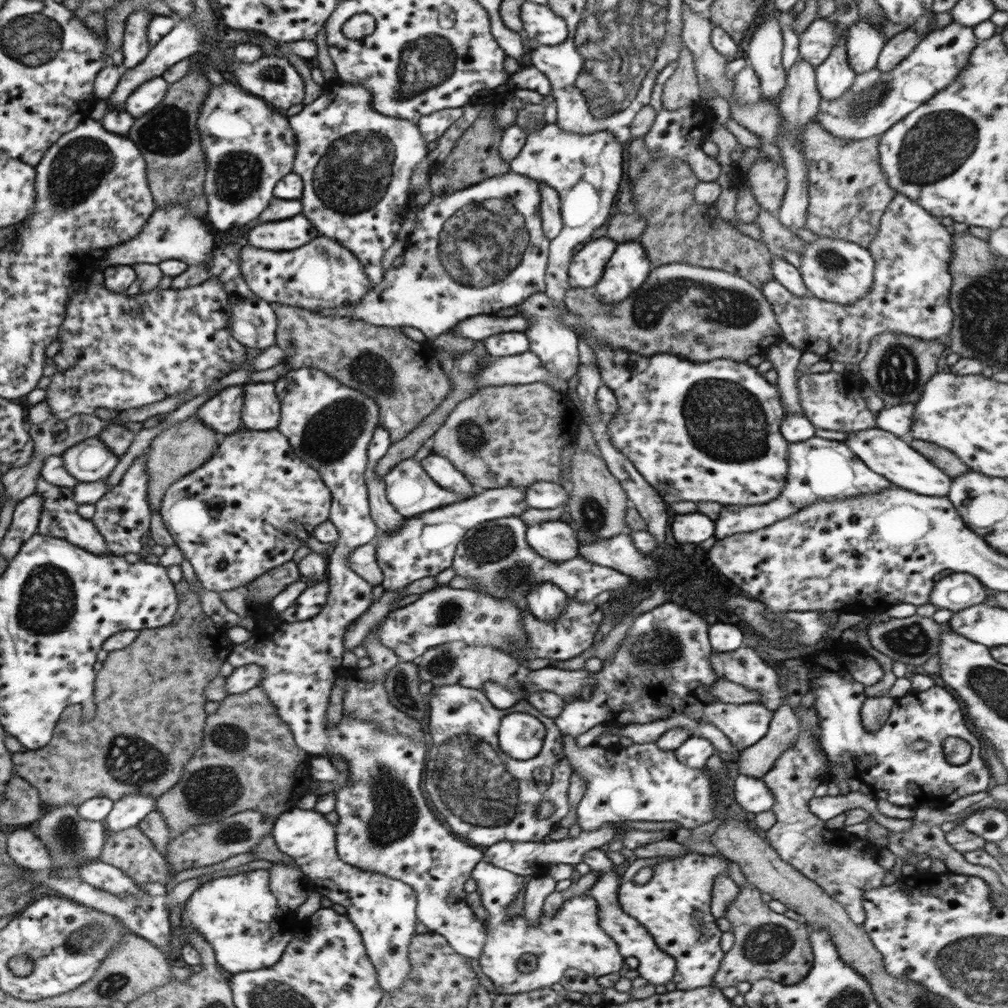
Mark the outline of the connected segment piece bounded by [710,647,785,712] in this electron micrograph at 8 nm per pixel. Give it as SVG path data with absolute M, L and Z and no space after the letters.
M738 648L728 653L712 650L710 664L719 679L760 691L761 706L772 712L780 710L785 693L780 689L778 673L753 648Z

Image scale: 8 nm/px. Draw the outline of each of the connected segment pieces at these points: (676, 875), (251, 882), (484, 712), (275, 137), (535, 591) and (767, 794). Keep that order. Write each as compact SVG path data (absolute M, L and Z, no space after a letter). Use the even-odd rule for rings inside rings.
M686 853L680 857L664 859L653 866L653 875L645 884L634 882L634 875L642 866L645 860L650 858L632 858L631 865L622 874L620 886L618 887L618 902L621 909L633 917L646 929L655 940L660 950L669 954L675 960L675 982L678 990L694 990L703 986L713 985L714 975L718 972L725 953L720 947L720 936L722 930L718 928L717 920L710 911L712 886L718 876L727 875L728 861L718 855L703 855L700 853Z
M258 869L222 876L208 881L192 893L184 903L185 909L181 916L180 935L196 931L200 938L208 941L213 950L217 951L218 964L223 970L233 974L249 970L260 970L272 966L284 954L288 943L294 938L294 931L303 926L294 912L282 913L277 898L269 887L269 870Z
M459 685L435 686L430 695L429 712L425 726L432 736L432 748L427 752L426 781L424 788L436 806L436 810L446 818L458 838L476 846L492 846L496 842L540 842L553 827L568 814L571 766L565 757L563 735L554 723L530 706L526 701L516 702L508 710L498 710L481 691ZM522 712L534 716L545 726L546 747L530 760L514 760L499 745L499 727L504 716ZM542 802L551 802L554 810L548 818L536 816Z
M228 79L224 85L211 86L202 113L197 121L202 144L206 152L205 195L209 200L206 218L218 230L249 226L274 198L274 188L284 176L293 173L297 153L297 138L283 111L272 107L263 98L243 90L236 82Z
M539 582L527 592L529 611L538 619L556 620L567 603L567 594L551 582Z
M740 773L734 782L734 800L752 816L771 810L775 805L775 794L761 779Z

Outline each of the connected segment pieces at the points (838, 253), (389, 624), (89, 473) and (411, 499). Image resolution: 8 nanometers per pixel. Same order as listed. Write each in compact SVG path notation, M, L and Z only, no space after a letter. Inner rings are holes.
M818 235L814 242L804 244L799 259L798 267L804 284L810 294L820 300L842 304L842 306L854 304L866 298L866 294L870 292L873 285L874 257L866 247L854 244L854 242Z
M446 583L444 586L436 587L421 594L421 597L415 602L402 608L393 608L380 622L377 635L378 640L382 642L382 646L386 646L388 650L394 650L394 654L398 656L401 662L417 661L429 649L450 642L462 641L472 647L492 646L527 666L531 659L518 654L518 649L528 641L529 635L524 628L522 619L522 609L513 600L499 599L494 595L484 591L475 591L474 589L452 588Z
M98 437L88 438L68 448L61 457L67 473L78 483L105 480L120 461L119 456L106 447Z
M413 457L399 462L399 464L394 466L394 468L383 477L383 479L387 484L386 492L388 502L390 502L390 504L396 509L396 512L399 512L405 518L418 516L423 512L428 512L455 503L456 501L468 499L438 486L438 484L426 474L421 463L414 460Z

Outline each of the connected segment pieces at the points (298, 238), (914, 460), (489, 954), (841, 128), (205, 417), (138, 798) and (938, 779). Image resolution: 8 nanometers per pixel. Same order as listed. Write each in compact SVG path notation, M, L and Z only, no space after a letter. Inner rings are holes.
M297 214L286 220L264 222L254 226L254 230L250 230L248 234L246 244L278 252L304 246L316 236L318 234L310 220L303 214Z
M876 426L868 430L848 433L848 438L844 442L870 470L881 474L900 488L933 497L947 496L950 490L953 478L930 462L923 454L910 447L908 440L904 438L900 439L895 434L880 430Z
M481 860L474 867L471 878L476 881L482 906L488 912L488 922L485 923L487 937L482 954L477 959L482 972L496 986L494 996L558 987L567 968L577 968L596 978L626 969L625 958L620 954L616 941L598 926L598 905L594 898L574 895L561 904L556 916L548 918L543 914L538 924L532 926L522 913L518 916L508 916L507 913L509 904L525 888L529 877L518 876ZM522 954L536 956L537 968L534 971L520 973L516 964Z
M952 22L950 24L947 24L944 28L929 32L920 41L920 44L918 44L918 46L916 46L916 48L914 48L914 50L891 71L884 72L883 70L880 70L878 67L876 67L872 70L869 70L868 72L857 74L855 75L853 85L849 86L849 89L846 90L846 92L842 94L840 98L835 98L834 100L822 99L820 101L819 111L816 116L817 121L819 122L819 124L821 124L821 127L824 130L827 130L827 132L829 132L832 136L835 136L836 138L843 138L843 140L864 140L865 138L872 138L873 136L878 136L879 134L881 135L882 133L885 133L886 130L888 130L891 126L894 126L896 122L900 121L901 118L904 118L907 116L907 114L910 114L910 112L912 112L915 108L918 108L918 106L923 105L925 102L928 102L928 100L936 95L939 90L945 89L946 86L948 86L956 77L959 78L959 74L964 70L965 64L970 61L971 52L978 44L978 41L980 40L974 35L972 26L965 27L961 24L958 24L957 22Z
M244 384L226 387L210 397L198 409L196 416L218 433L231 435L244 423L245 397Z
M125 794L113 801L112 810L105 818L109 833L126 830L140 825L157 806L157 798L147 794Z
M826 670L825 675L808 680L810 691L816 694L816 716L818 716L819 744L821 744L827 758L834 764L841 764L848 776L848 787L851 792L870 794L876 801L887 800L890 804L907 806L914 811L919 807L933 807L934 810L946 810L955 799L988 790L990 786L990 769L980 757L980 744L978 735L970 728L966 716L958 700L940 686L932 686L928 690L910 690L905 697L896 698L889 718L878 730L867 731L861 723L860 710L866 698L865 687L860 682L854 681L843 670L836 672ZM948 736L956 736L969 742L972 750L969 760L962 765L954 765L946 761L942 743ZM916 740L926 740L928 747L923 751L911 751L908 745Z

